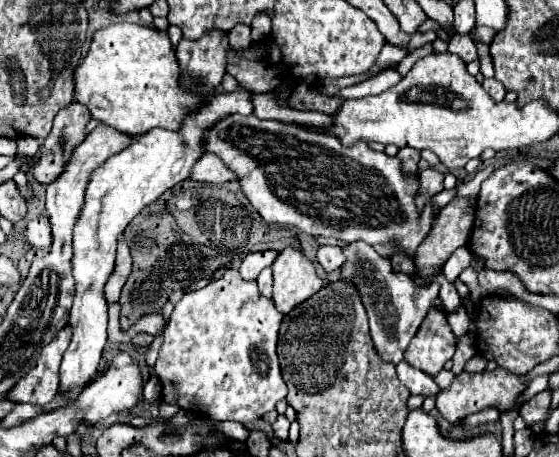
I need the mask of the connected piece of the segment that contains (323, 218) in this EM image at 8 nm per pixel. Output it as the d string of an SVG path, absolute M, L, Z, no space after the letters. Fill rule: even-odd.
M233 115L225 121L219 121L209 131L205 149L217 153L223 163L239 175L243 193L267 223L293 225L313 237L335 237L347 243L395 243L399 253L413 257L417 245L425 239L425 233L429 233L431 223L435 221L431 203L423 209L423 213L417 213L417 175L405 177L401 173L401 161L397 161L397 157L387 157L385 153L371 151L365 141L361 145L353 145L353 149L345 149L337 141L337 137L325 137L325 133L307 131L295 123L261 121L255 115Z

